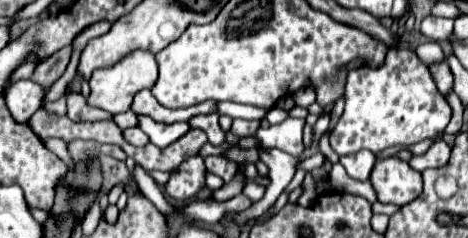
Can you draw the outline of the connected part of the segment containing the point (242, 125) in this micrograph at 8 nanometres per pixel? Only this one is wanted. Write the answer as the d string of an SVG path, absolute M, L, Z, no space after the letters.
M236 119L236 121L232 123L232 133L234 133L234 135L240 135L240 137L248 137L248 135L252 135L258 127L260 127L260 121Z

